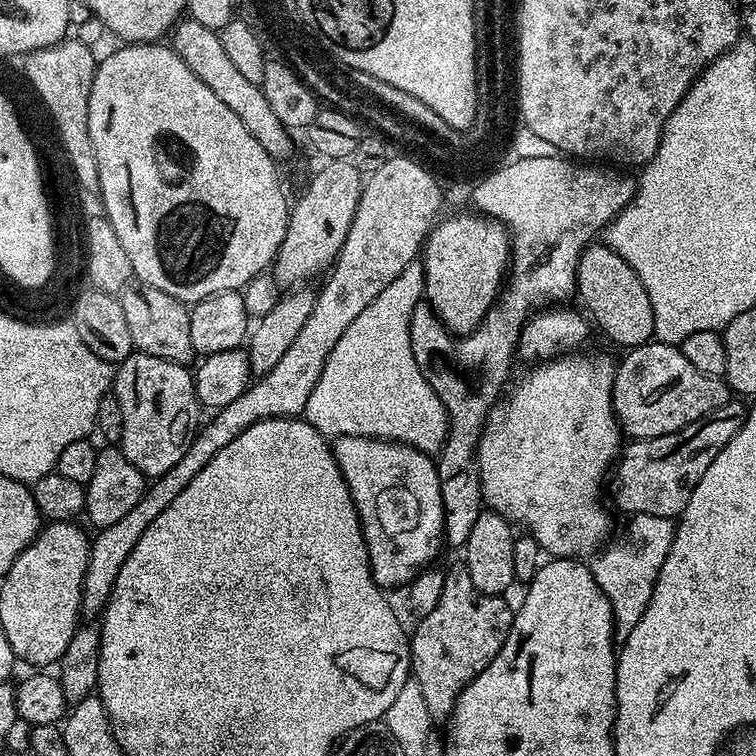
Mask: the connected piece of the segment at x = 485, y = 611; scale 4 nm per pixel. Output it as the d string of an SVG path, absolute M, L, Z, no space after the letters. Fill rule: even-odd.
M456 562L452 569L444 572L442 582L442 598L438 598L438 606L430 610L430 614L419 617L415 622L416 629L410 632L410 672L422 686L422 698L426 701L426 710L430 710L433 721L444 722L452 715L454 706L462 694L464 687L473 680L502 650L506 638L512 629L514 615L513 605L507 604L504 596L491 596L482 594L463 563Z

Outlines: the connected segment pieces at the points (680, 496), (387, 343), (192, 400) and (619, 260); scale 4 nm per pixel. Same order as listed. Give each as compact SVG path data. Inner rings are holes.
M736 398L729 399L711 416L704 416L698 422L690 422L682 426L674 434L662 434L649 440L632 440L621 451L619 460L614 465L616 476L616 504L627 514L638 516L657 516L672 520L679 518L682 510L686 510L686 502L690 502L690 494L694 494L694 486L710 470L710 462L718 458L718 454L738 434L744 425L745 405Z
M414 262L346 326L346 334L338 338L338 346L330 350L330 358L326 358L326 366L314 386L310 390L310 400L306 402L302 416L314 430L318 430L326 438L342 436L361 436L375 440L393 440L396 444L405 444L429 454L439 453L448 437L448 412L443 402L434 394L430 382L418 370L418 362L414 362L414 350L410 350L410 314L414 306L422 302L424 295L424 266Z
M133 351L132 355L115 369L114 395L122 406L122 434L119 449L135 468L145 477L155 478L166 474L186 454L190 442L196 437L198 423L196 419L202 413L201 405L196 399L196 381L193 373L185 365L166 362L166 358L154 358L145 352Z
M593 242L585 248L576 267L575 291L584 299L591 323L595 327L597 324L620 350L637 348L655 337L654 306L650 306L646 286L642 286L630 262L626 262L626 258L608 247L607 243Z

